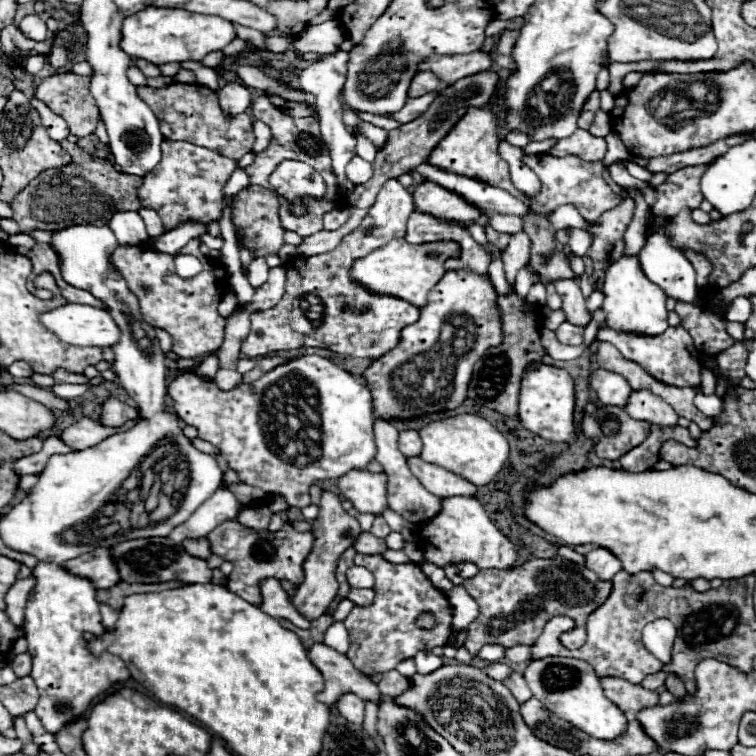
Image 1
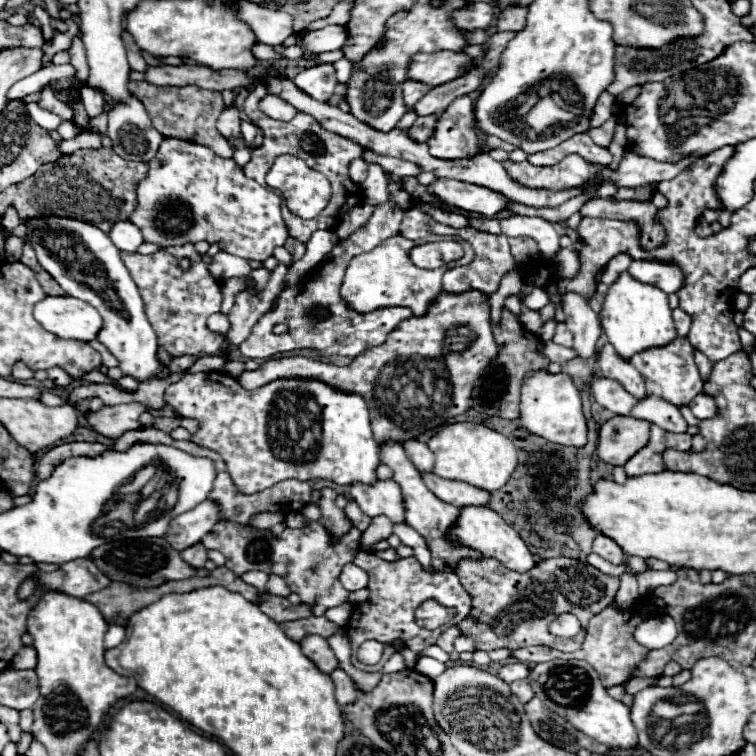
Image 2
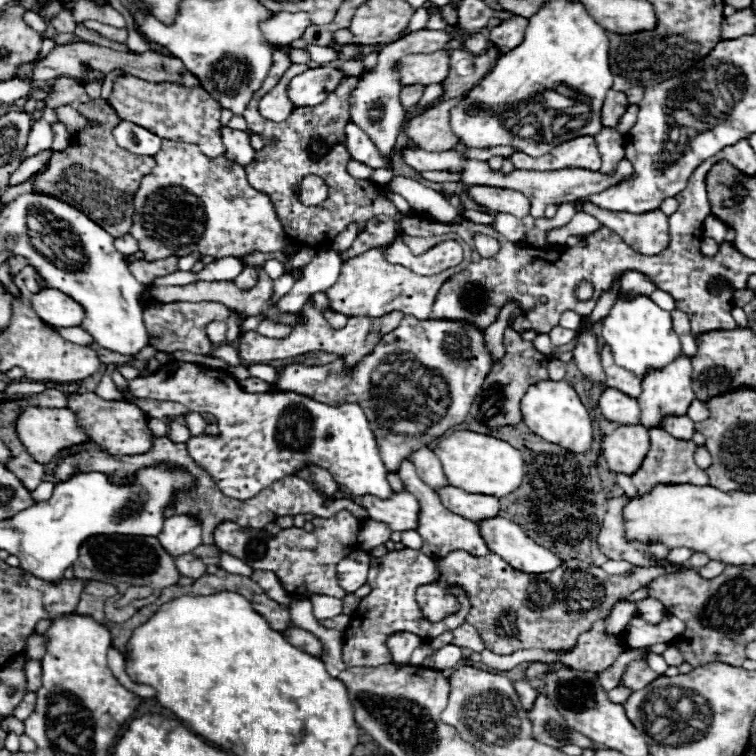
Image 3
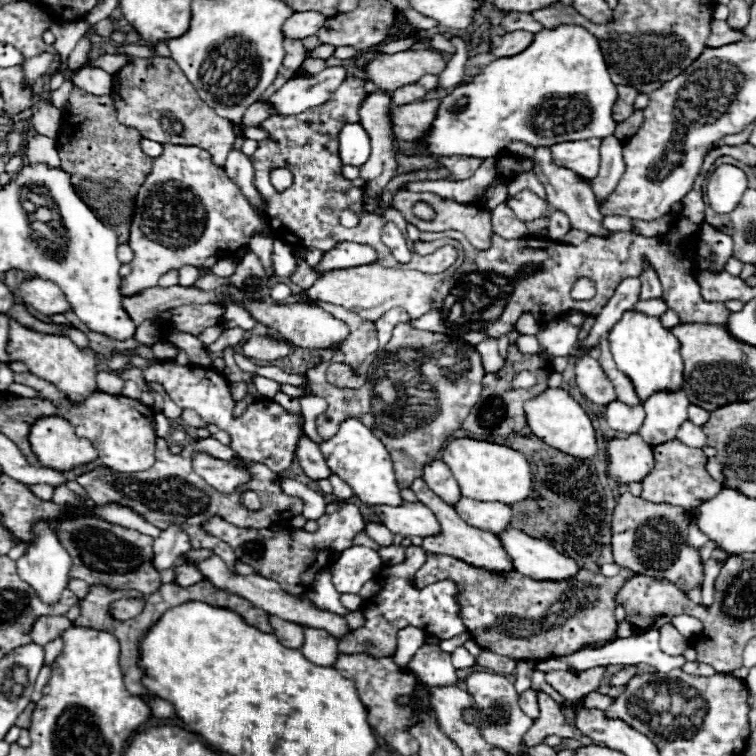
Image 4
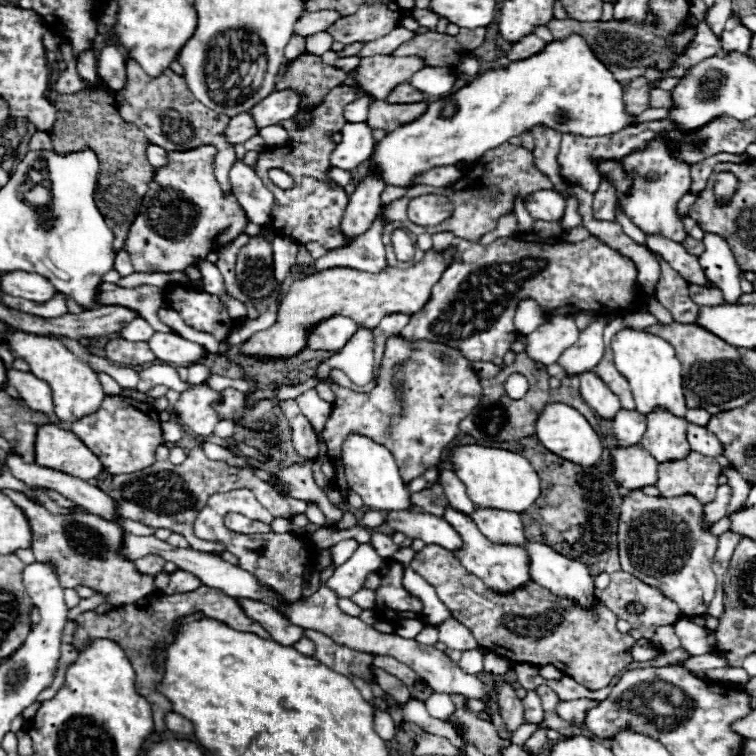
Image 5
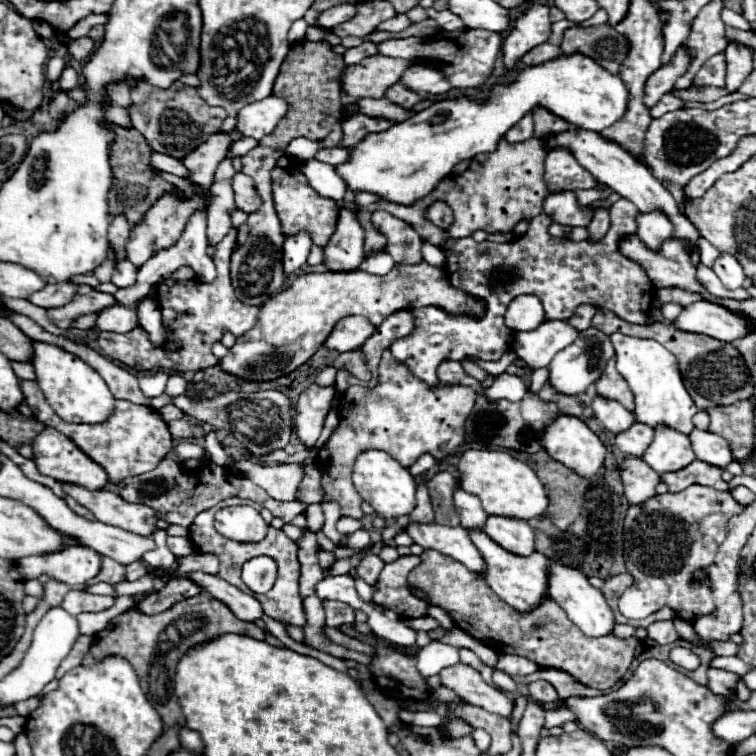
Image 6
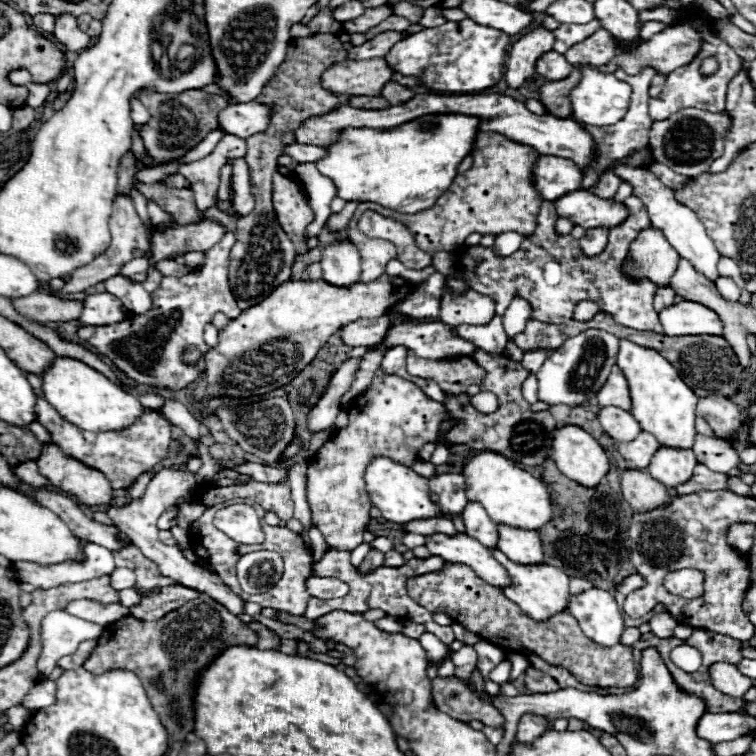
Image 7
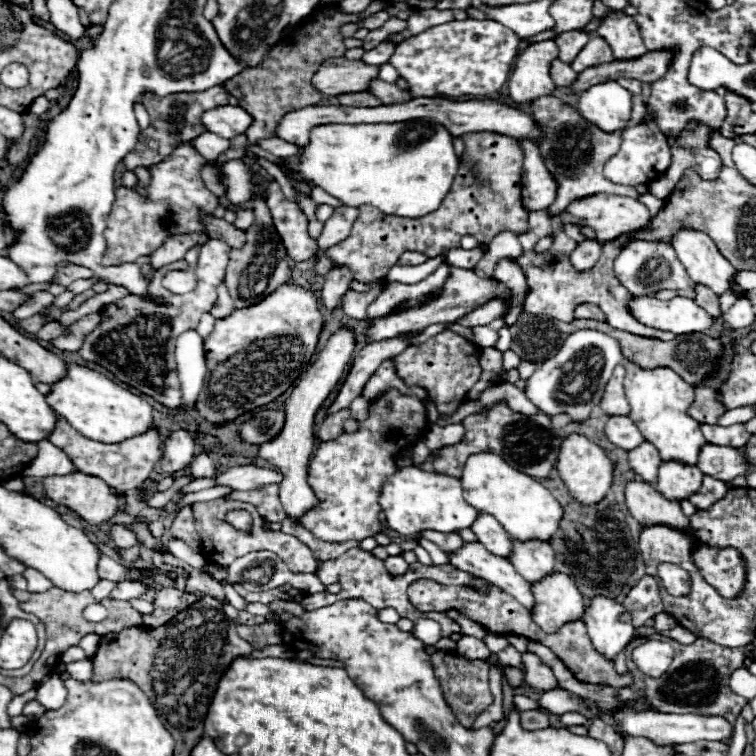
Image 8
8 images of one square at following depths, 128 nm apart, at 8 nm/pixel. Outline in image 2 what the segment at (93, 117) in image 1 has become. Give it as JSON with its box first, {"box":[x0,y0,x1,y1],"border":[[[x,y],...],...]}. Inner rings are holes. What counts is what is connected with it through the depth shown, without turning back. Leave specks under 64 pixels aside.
{"box":[72,100,88,130],"border":[[[78,100],[78,102],[72,106],[72,110],[74,110],[74,120],[72,120],[72,122],[80,124],[80,126],[84,126],[84,128],[88,130],[88,114],[86,114],[86,110],[84,110],[84,106],[82,106],[82,100]]]}

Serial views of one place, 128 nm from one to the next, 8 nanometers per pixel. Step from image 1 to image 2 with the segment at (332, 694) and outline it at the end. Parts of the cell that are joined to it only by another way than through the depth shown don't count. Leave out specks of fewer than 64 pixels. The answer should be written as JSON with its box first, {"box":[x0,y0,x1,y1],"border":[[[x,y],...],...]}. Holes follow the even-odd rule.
{"box":[300,634,338,674],"border":[[[308,634],[306,638],[300,640],[300,646],[302,646],[302,652],[326,674],[330,674],[332,670],[338,668],[338,660],[332,652],[332,648],[328,646],[326,638],[322,636],[316,636],[316,634]]]}

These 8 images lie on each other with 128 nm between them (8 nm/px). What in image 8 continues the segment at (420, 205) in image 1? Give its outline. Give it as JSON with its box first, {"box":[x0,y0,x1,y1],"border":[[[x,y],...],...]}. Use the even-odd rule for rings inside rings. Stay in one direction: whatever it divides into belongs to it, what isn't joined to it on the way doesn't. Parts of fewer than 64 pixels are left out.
{"box":[568,194,650,242],"border":[[[596,194],[592,198],[576,200],[568,206],[568,214],[588,220],[600,242],[614,240],[624,232],[638,230],[650,222],[650,210],[628,196]]]}

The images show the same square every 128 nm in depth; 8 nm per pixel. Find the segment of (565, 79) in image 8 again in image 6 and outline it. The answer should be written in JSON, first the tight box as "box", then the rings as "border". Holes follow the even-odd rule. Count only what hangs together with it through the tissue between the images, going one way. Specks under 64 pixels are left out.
{"box":[522,44,562,66],"border":[[[540,44],[540,46],[536,46],[534,50],[530,50],[530,52],[522,58],[522,62],[524,62],[526,66],[536,66],[536,64],[544,64],[544,62],[548,62],[548,60],[558,58],[560,54],[562,54],[560,48],[556,48],[556,46],[552,46],[552,44]]]}

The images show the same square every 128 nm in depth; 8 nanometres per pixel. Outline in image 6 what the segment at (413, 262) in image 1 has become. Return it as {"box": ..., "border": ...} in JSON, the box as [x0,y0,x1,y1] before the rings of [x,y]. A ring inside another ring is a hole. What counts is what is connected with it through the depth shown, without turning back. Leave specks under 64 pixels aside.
{"box":[220,260,486,382],"border":[[[424,260],[416,266],[396,264],[386,276],[374,276],[362,270],[344,274],[304,274],[296,278],[290,288],[260,306],[252,330],[238,336],[228,354],[220,358],[220,370],[252,382],[268,382],[288,376],[322,348],[322,342],[342,318],[366,316],[372,324],[380,326],[384,318],[398,310],[422,306],[440,306],[456,316],[474,314],[476,318],[482,318],[486,314],[482,300],[472,300],[466,292],[456,290],[446,280],[444,270],[430,266]]]}

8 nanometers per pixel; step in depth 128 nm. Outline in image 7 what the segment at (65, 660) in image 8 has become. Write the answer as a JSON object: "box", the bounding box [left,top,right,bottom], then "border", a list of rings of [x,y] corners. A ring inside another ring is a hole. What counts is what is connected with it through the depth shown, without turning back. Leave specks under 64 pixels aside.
{"box":[40,612,104,678],"border":[[[50,612],[42,620],[42,654],[40,666],[42,678],[48,678],[60,658],[70,656],[78,650],[80,642],[100,638],[104,626],[70,616],[66,612]]]}

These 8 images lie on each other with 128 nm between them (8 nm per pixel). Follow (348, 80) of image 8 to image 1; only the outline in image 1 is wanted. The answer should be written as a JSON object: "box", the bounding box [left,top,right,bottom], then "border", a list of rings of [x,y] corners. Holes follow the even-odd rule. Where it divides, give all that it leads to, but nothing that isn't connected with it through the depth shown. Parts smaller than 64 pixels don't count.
{"box":[418,52,492,84],"border":[[[476,52],[476,54],[456,54],[456,56],[432,56],[426,58],[424,62],[420,62],[418,72],[434,72],[442,84],[450,84],[456,82],[460,78],[484,72],[492,66],[492,58],[484,52]]]}

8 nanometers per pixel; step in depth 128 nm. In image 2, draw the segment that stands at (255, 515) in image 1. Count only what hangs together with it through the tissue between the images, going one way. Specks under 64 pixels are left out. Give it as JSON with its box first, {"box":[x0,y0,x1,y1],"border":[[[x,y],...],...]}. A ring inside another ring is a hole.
{"box":[250,512,284,530],"border":[[[266,512],[266,514],[256,514],[250,522],[250,526],[254,528],[260,528],[260,530],[268,530],[272,528],[274,524],[280,524],[284,522],[284,514],[278,514],[278,512]]]}

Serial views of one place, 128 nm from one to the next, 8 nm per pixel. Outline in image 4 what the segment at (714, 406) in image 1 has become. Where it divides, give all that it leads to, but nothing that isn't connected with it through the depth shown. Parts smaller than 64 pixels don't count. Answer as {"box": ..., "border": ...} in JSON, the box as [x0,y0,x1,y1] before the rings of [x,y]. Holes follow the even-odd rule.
{"box":[688,406,710,426],"border":[[[688,406],[688,420],[692,422],[692,424],[696,424],[696,426],[704,426],[704,422],[708,422],[708,418],[710,418],[710,414],[708,414],[708,410],[700,410],[700,406]]]}

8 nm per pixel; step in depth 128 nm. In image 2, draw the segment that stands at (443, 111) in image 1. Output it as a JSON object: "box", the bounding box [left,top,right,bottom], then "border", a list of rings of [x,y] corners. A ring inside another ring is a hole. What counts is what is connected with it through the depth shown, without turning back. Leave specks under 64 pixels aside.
{"box":[408,114,438,144],"border":[[[432,114],[432,116],[428,116],[428,118],[418,118],[418,120],[408,128],[408,134],[410,134],[416,142],[422,142],[422,144],[424,144],[424,142],[432,136],[436,120],[438,120],[436,114]]]}

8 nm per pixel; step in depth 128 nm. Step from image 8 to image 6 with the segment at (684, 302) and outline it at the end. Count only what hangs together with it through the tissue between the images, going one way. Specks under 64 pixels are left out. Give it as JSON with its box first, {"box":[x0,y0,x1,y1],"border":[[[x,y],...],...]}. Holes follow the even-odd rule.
{"box":[672,302,748,342],"border":[[[692,302],[682,308],[672,324],[684,332],[696,332],[722,342],[732,342],[748,334],[748,320],[740,314],[732,314],[726,308],[712,302]]]}

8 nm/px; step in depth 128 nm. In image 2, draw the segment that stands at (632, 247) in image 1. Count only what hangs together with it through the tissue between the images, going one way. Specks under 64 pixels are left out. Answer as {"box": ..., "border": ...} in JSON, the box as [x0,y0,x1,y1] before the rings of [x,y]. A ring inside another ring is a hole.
{"box":[598,254,632,298],"border":[[[620,254],[620,256],[612,258],[612,260],[608,262],[608,266],[604,268],[602,280],[600,280],[600,284],[598,284],[598,294],[606,298],[606,294],[608,294],[610,286],[618,280],[618,276],[620,276],[622,272],[626,272],[626,270],[628,270],[628,266],[630,266],[630,264],[632,264],[632,258],[630,258],[628,254]]]}

